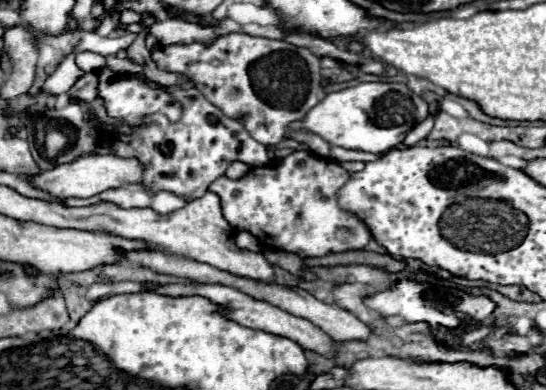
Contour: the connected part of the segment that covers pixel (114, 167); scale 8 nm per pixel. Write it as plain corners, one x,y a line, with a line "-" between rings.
104,152
104,154
94,154
94,156
84,156
82,160
76,160
74,164
60,164
58,168
50,172
42,172
40,176
32,176
30,182
38,188
48,190
52,196
58,198
90,198
94,194
100,194
110,188
122,188
128,184
140,184
144,176
146,164
142,164
138,158
120,158
116,154

